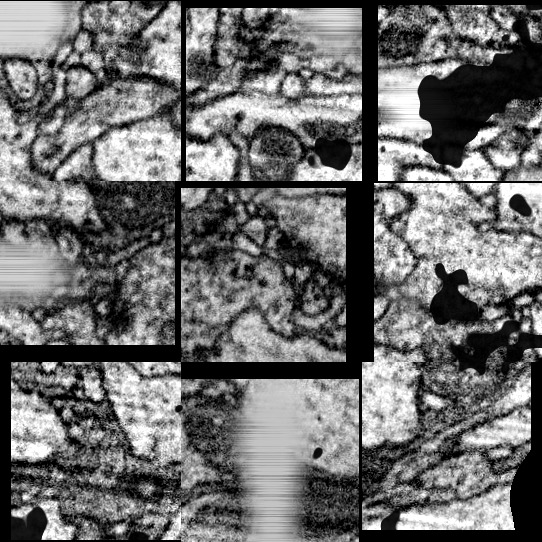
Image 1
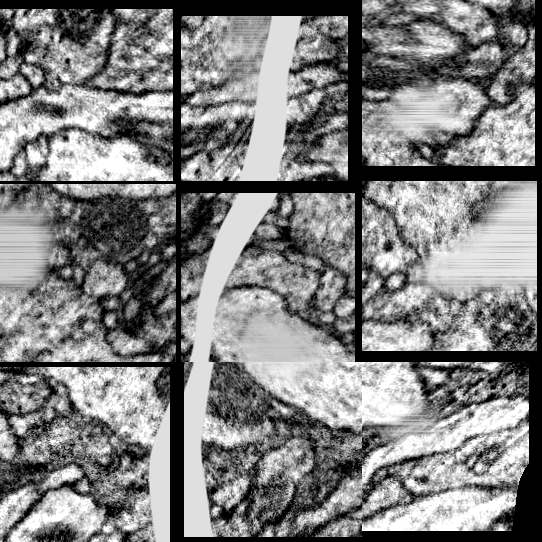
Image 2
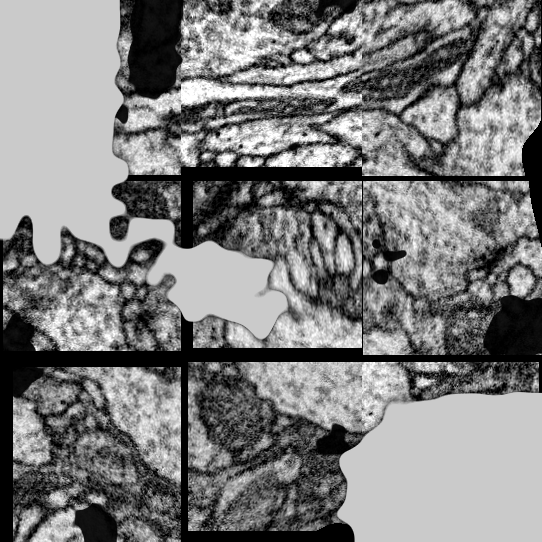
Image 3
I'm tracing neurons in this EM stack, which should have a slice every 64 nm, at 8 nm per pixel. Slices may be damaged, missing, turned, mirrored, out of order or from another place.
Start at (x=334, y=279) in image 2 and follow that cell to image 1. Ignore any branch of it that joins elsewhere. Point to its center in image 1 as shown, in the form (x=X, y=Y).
(x=315, y=302)

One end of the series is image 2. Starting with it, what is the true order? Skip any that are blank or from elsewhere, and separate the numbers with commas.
2, 3, 1

